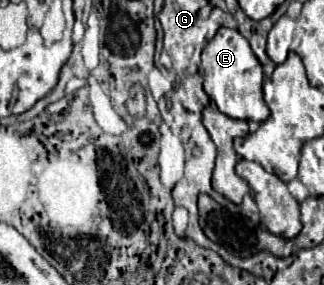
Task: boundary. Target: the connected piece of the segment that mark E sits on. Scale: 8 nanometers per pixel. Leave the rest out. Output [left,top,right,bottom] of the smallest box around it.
[202,28,270,122]

